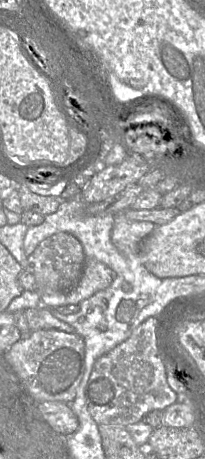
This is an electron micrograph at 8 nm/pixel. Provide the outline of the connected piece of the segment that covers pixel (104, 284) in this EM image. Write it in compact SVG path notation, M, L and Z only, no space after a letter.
M85 256L83 275L78 284L65 293L40 294L41 304L54 308L67 304L80 304L96 292L108 288L114 279L115 272L111 268Z

